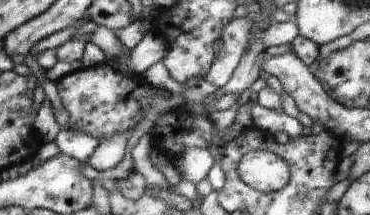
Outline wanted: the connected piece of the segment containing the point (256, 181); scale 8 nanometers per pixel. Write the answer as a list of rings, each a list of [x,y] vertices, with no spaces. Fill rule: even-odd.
[[[268,150],[246,152],[237,166],[237,174],[251,188],[266,193],[283,190],[291,180],[287,161]]]

